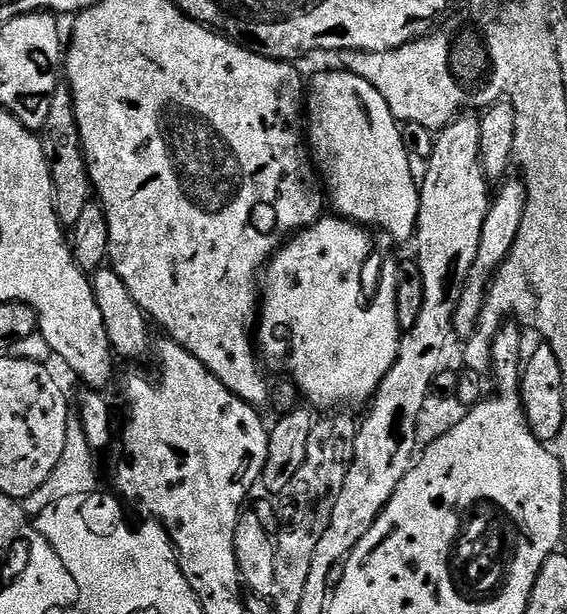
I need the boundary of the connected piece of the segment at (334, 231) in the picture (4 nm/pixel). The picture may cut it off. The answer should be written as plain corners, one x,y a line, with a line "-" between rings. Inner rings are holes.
322,217
286,239
264,268
255,343
264,362
278,367
292,379
300,394
314,403
309,402
314,408
345,409
348,403
368,404
372,400
383,377
395,365
403,332
396,305
398,264
389,263
382,269
377,292
368,303
361,278
365,275
365,262
373,251
373,239
369,236
372,234
348,219
332,218

